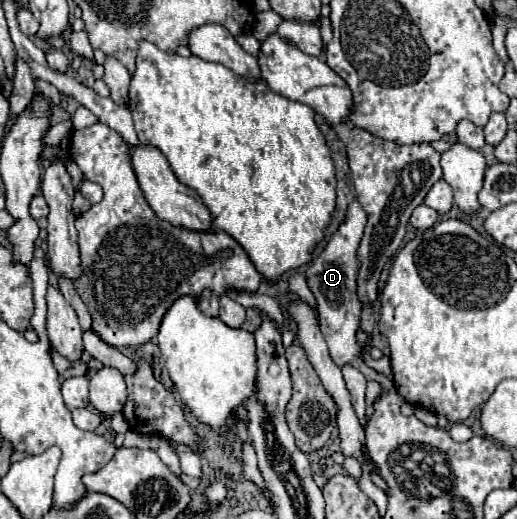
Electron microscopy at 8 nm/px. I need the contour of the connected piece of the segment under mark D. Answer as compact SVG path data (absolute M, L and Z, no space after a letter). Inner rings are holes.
M352 201L346 209L346 219L340 223L338 231L330 237L330 241L326 243L326 247L318 253L318 257L314 257L310 261L310 267L306 269L306 283L310 287L310 291L316 297L316 305L318 305L318 321L320 321L320 331L328 343L330 349L330 357L338 367L344 365L352 365L356 367L367 381L377 381L383 384L382 393L393 388L393 382L376 373L368 367L362 359L360 359L360 343L356 339L358 327L360 327L360 311L362 311L362 303L358 301L356 295L356 287L358 287L358 271L360 271L360 257L358 257L358 247L364 235L364 227L366 227L368 215L362 209L362 205L358 201Z

